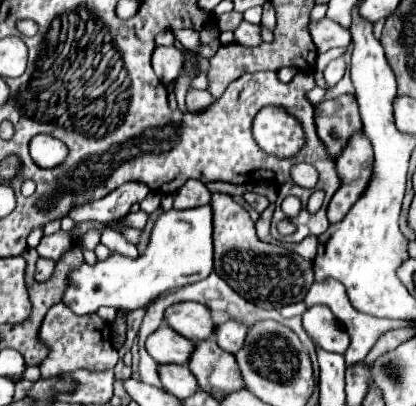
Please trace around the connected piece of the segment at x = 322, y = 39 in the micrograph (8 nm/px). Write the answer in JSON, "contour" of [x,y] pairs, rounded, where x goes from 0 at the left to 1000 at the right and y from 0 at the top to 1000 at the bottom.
{"contour":[[[786,39],[767,54],[748,54],[743,84],[748,84],[767,133],[776,133],[796,118],[810,118],[810,113],[839,113],[844,108],[844,79],[829,74],[825,64],[815,64],[810,54],[791,49]]]}

